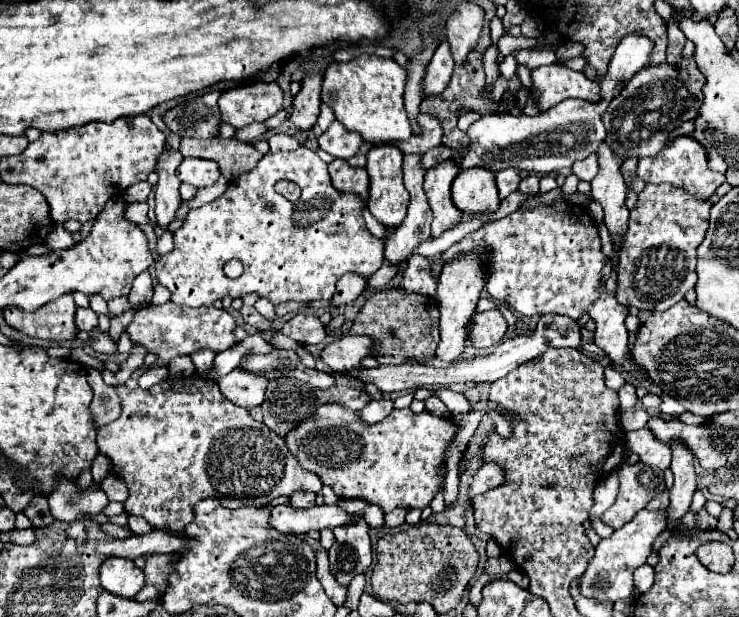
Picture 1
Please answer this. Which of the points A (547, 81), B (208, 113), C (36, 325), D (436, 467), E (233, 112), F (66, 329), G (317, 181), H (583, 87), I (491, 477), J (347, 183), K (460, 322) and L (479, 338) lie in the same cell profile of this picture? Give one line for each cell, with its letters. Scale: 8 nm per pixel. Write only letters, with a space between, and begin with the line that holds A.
A H
B
C F
D
E
G
I
J
K
L

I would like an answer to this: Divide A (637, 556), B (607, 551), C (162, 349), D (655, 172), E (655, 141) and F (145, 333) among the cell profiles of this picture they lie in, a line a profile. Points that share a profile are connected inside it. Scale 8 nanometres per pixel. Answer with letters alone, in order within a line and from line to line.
A B
C F
D
E

